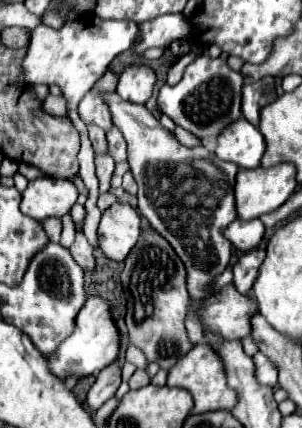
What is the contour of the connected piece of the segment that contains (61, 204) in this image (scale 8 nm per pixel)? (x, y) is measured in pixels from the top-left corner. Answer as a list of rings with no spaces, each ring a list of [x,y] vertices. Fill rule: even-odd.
[[[36,178],[28,182],[28,188],[22,192],[22,214],[44,220],[50,216],[64,216],[76,204],[78,190],[70,180],[56,180],[56,178]]]

